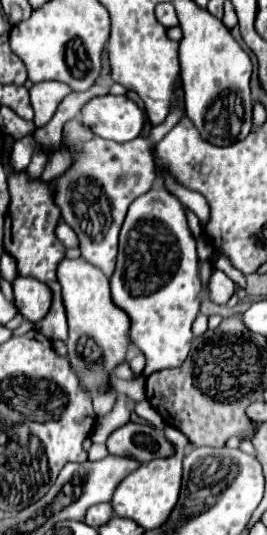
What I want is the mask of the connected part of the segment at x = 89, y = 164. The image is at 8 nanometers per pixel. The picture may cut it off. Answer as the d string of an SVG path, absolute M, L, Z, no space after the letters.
M176 105L168 119L152 127L148 137L134 139L128 143L104 141L94 137L92 141L84 143L80 155L72 161L72 165L54 179L56 187L56 205L62 209L62 219L76 231L80 239L82 257L102 269L104 275L112 277L116 267L118 255L118 233L124 221L124 215L130 203L152 189L154 185L154 161L152 161L152 147L180 121L182 107Z

